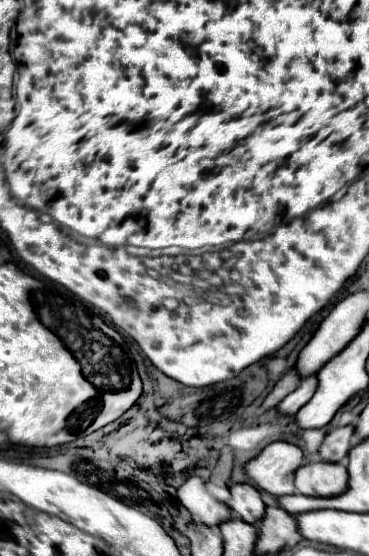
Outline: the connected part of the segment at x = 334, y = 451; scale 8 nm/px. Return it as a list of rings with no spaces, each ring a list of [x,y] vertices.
[[[352,426],[336,428],[336,430],[332,430],[332,432],[324,438],[324,442],[322,442],[318,454],[322,456],[324,462],[334,462],[334,464],[338,464],[338,462],[342,462],[342,460],[348,456],[350,438],[352,438]]]

